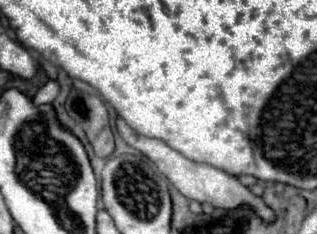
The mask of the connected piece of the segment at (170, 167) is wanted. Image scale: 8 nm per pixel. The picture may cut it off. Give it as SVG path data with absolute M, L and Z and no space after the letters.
M117 118L117 132L119 136L137 152L141 152L143 156L147 156L157 168L159 172L187 198L187 200L197 200L197 202L209 202L215 208L237 208L237 204L245 204L245 200L249 200L249 204L257 204L257 208L261 208L261 216L273 216L273 210L255 194L249 192L247 186L243 186L235 176L229 176L227 172L213 168L209 164L199 164L193 162L189 158L185 158L183 154L179 154L177 150L173 150L171 146L167 146L163 140L157 138L147 138L137 134L133 128L127 126L127 122L123 118Z

